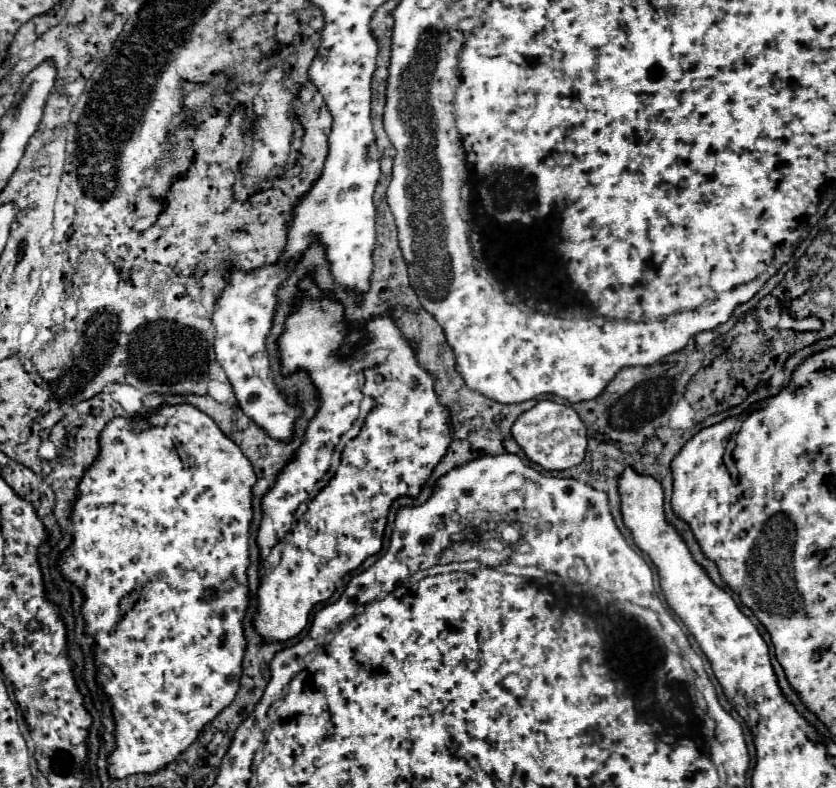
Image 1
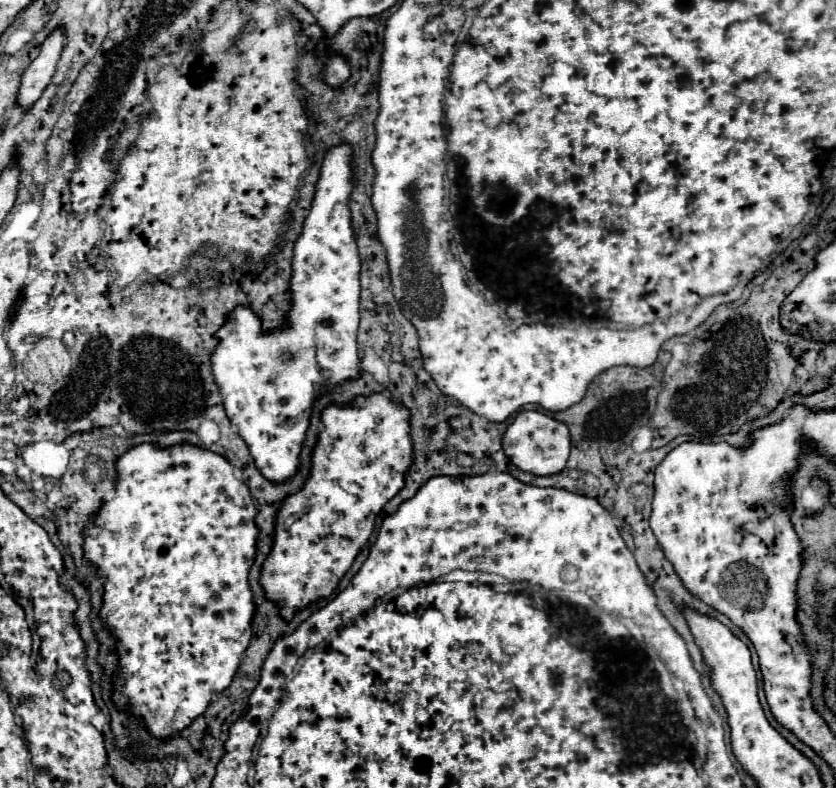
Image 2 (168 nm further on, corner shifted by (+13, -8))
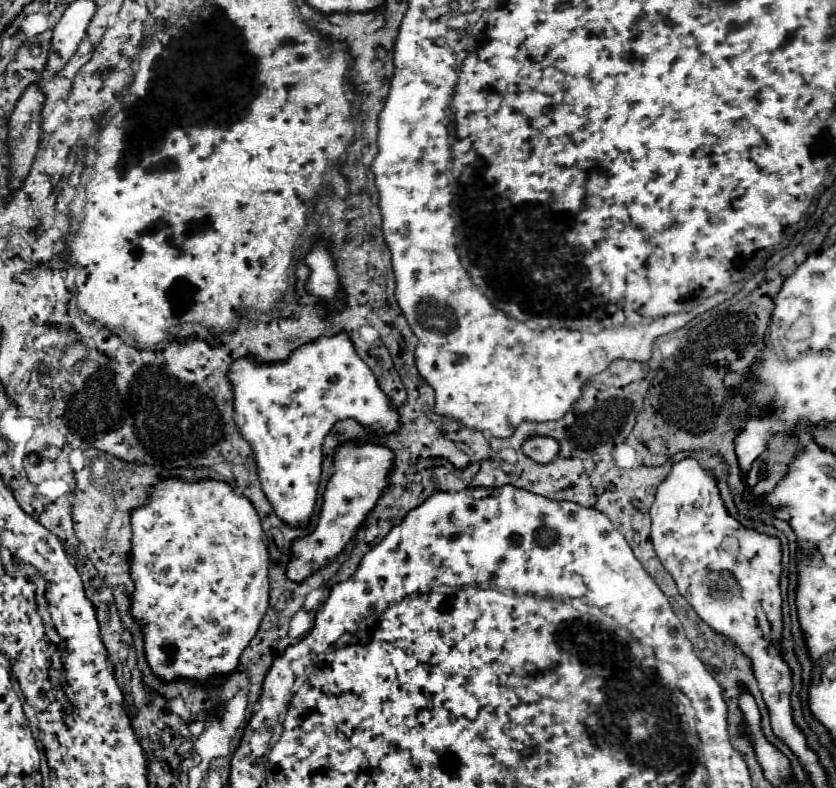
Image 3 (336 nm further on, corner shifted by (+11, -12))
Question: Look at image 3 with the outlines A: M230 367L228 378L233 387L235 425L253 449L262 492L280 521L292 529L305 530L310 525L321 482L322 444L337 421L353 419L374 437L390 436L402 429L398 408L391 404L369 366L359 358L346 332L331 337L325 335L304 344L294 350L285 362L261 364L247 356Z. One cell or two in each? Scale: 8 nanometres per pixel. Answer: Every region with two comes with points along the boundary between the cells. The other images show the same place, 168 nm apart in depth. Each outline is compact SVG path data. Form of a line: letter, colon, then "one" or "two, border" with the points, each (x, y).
A: one

